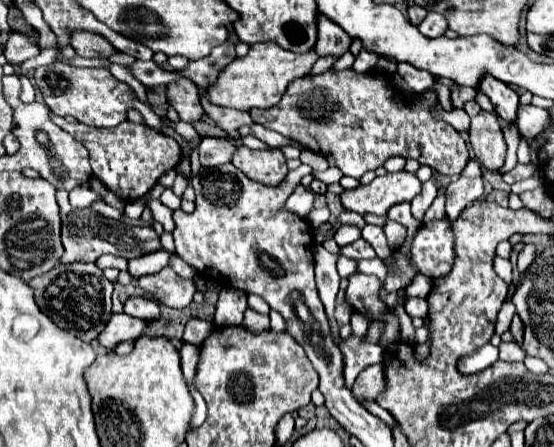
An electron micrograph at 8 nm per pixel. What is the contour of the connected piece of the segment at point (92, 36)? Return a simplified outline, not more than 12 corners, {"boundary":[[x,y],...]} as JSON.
{"boundary":[[73,29],[71,47],[81,57],[107,59],[115,53],[97,33]]}

